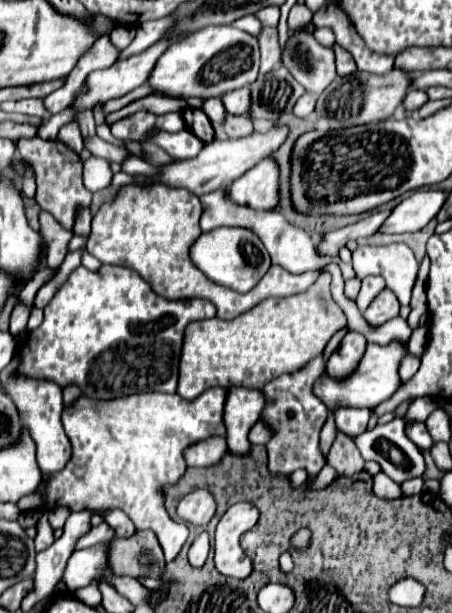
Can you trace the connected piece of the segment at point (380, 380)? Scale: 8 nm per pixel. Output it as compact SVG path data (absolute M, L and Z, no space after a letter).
M394 340L388 346L380 346L380 344L368 344L366 354L360 362L360 366L356 368L356 372L346 380L346 382L334 382L330 376L318 378L314 384L314 394L318 398L322 398L322 402L328 408L338 408L338 406L360 406L360 408L374 408L376 404L388 400L402 384L400 376L398 376L398 368L402 358L408 354L406 344Z

